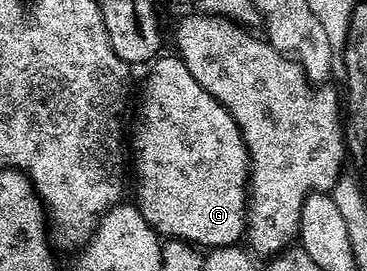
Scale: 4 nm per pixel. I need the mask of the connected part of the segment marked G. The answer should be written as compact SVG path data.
M157 55L147 69L136 125L130 128L130 156L136 159L136 209L161 237L185 240L204 250L236 244L246 232L248 206L250 165L244 139L227 110L194 82L194 74L186 70L179 55L164 55Z

